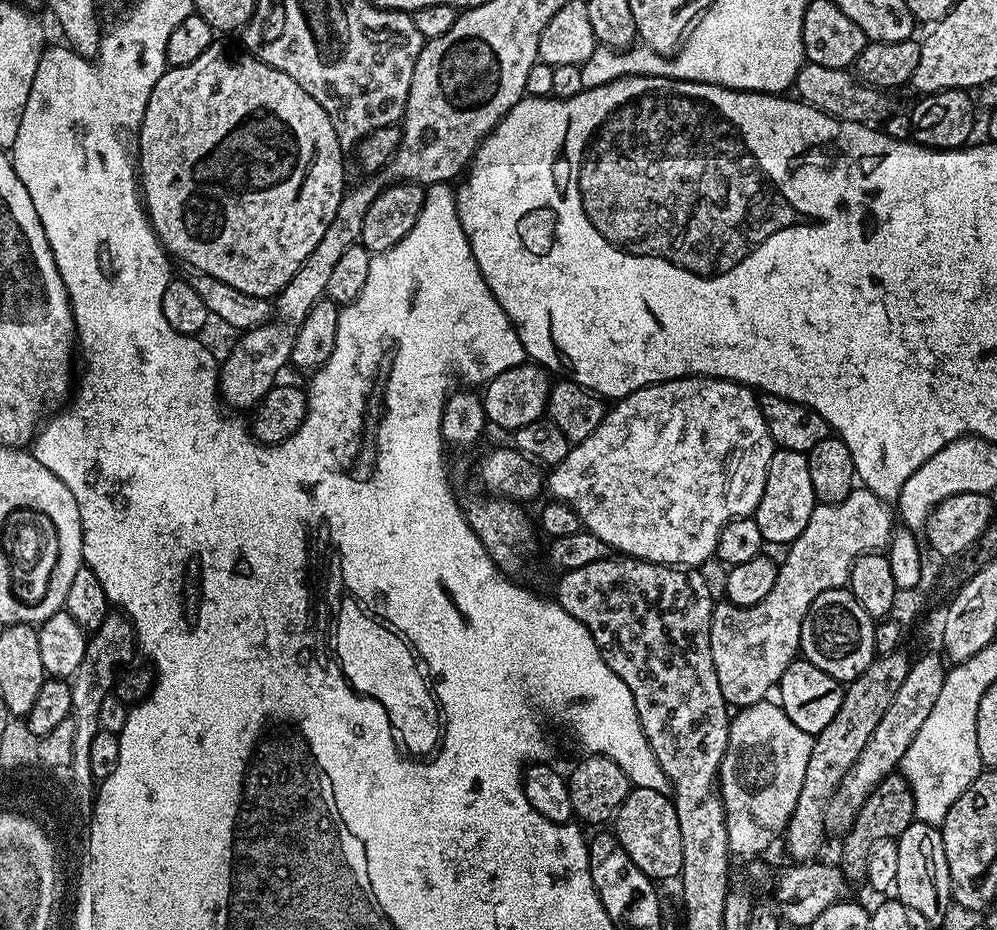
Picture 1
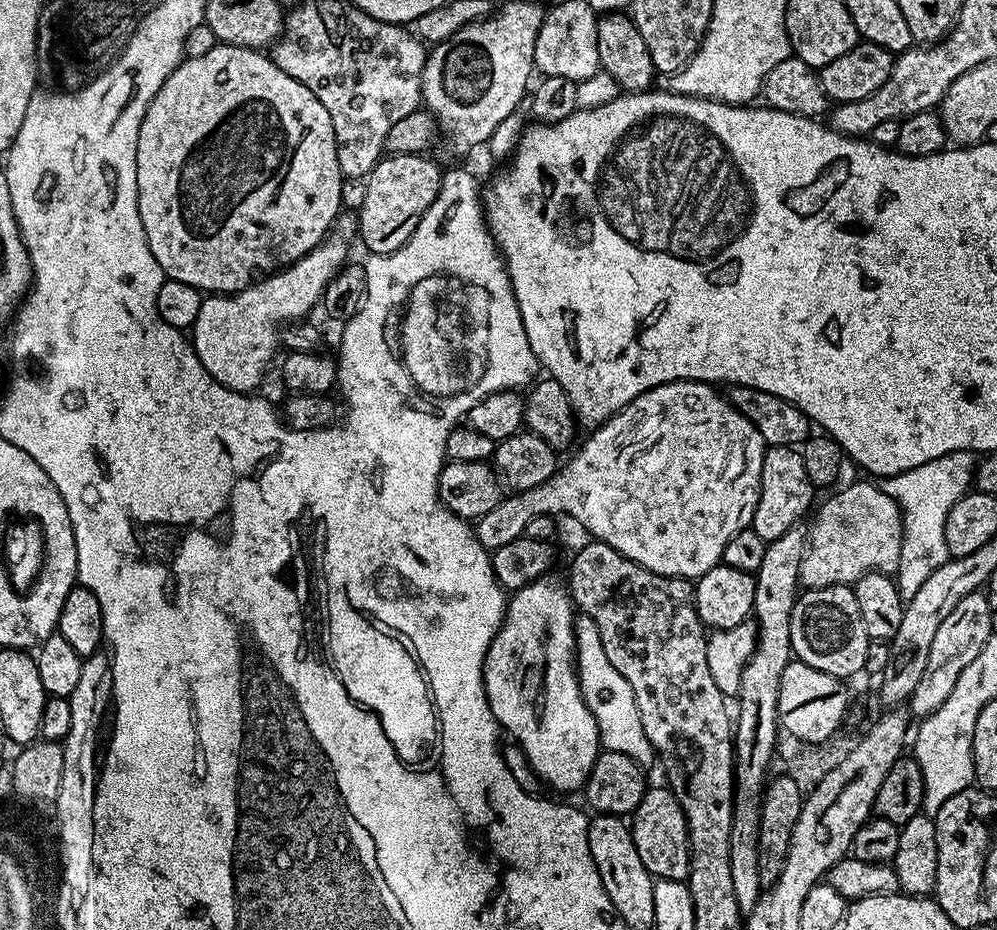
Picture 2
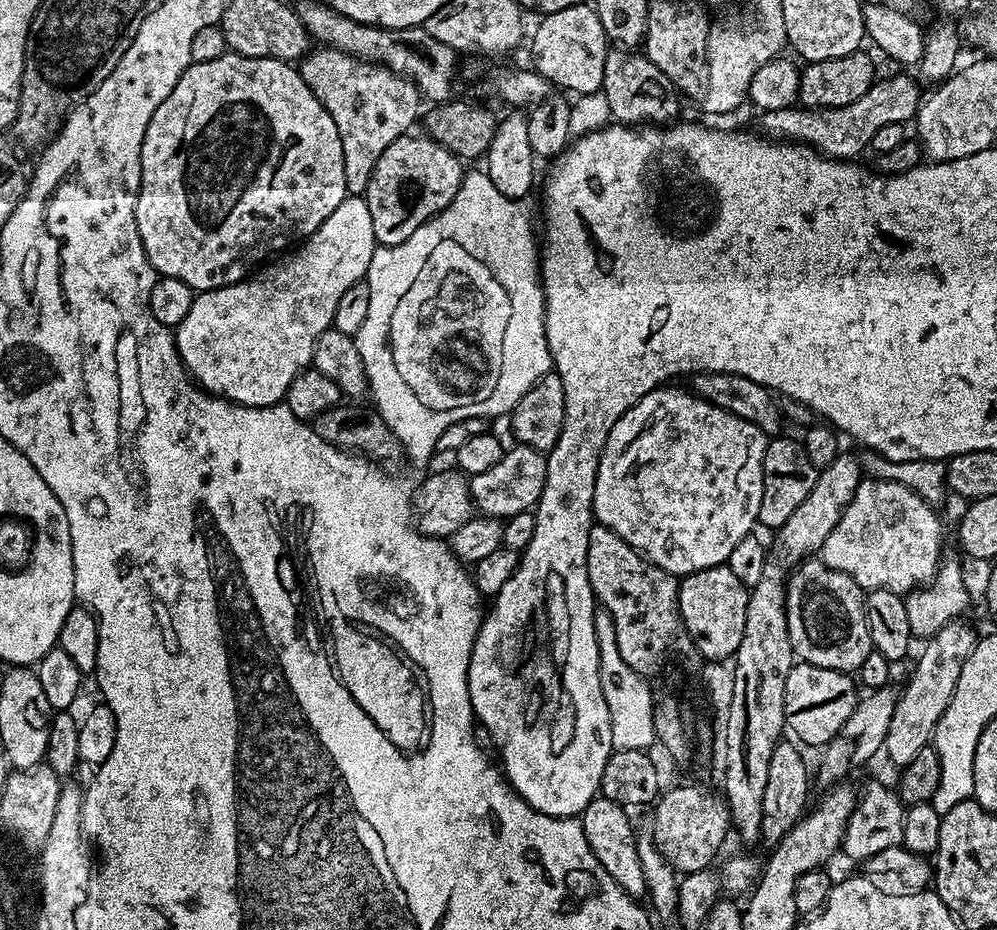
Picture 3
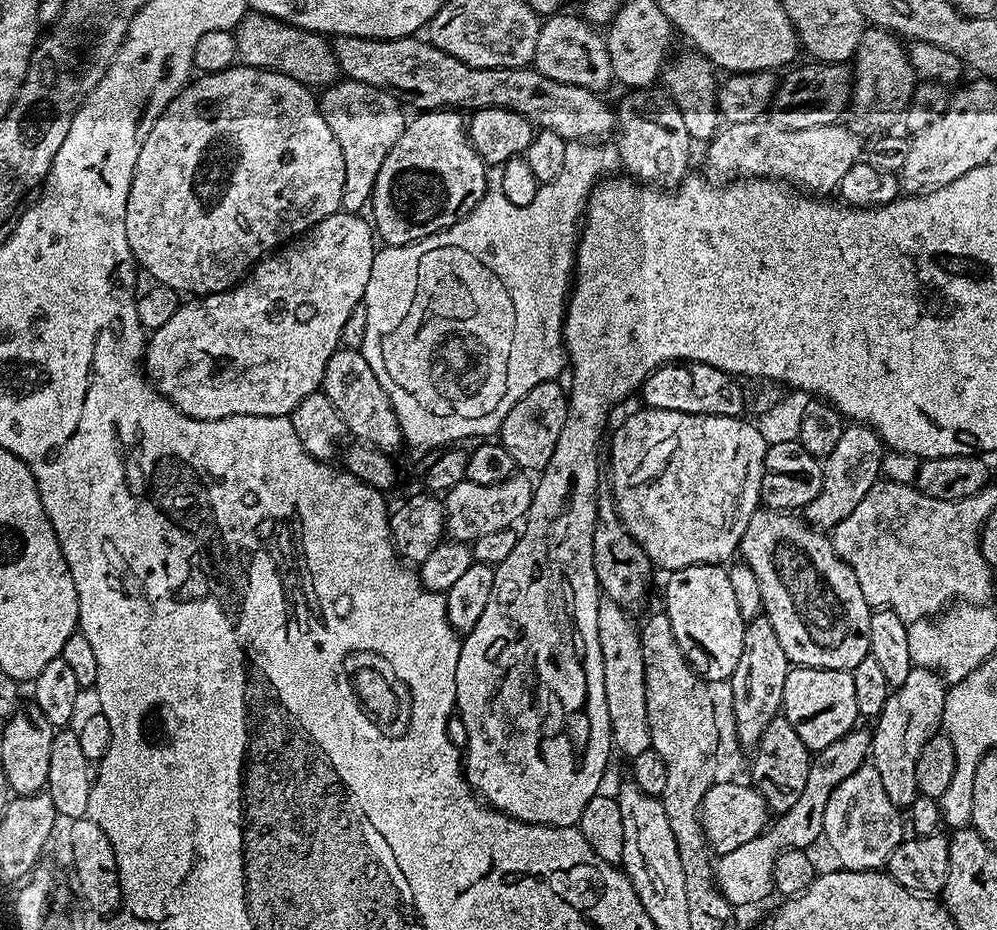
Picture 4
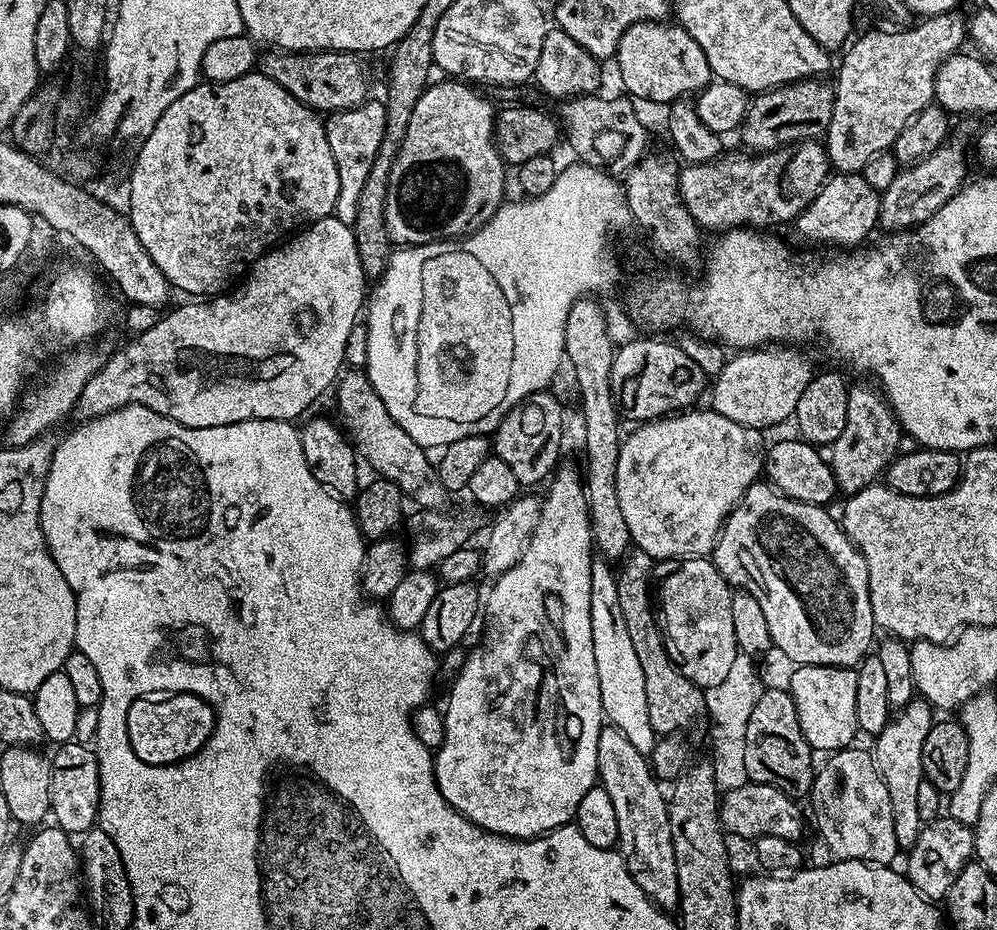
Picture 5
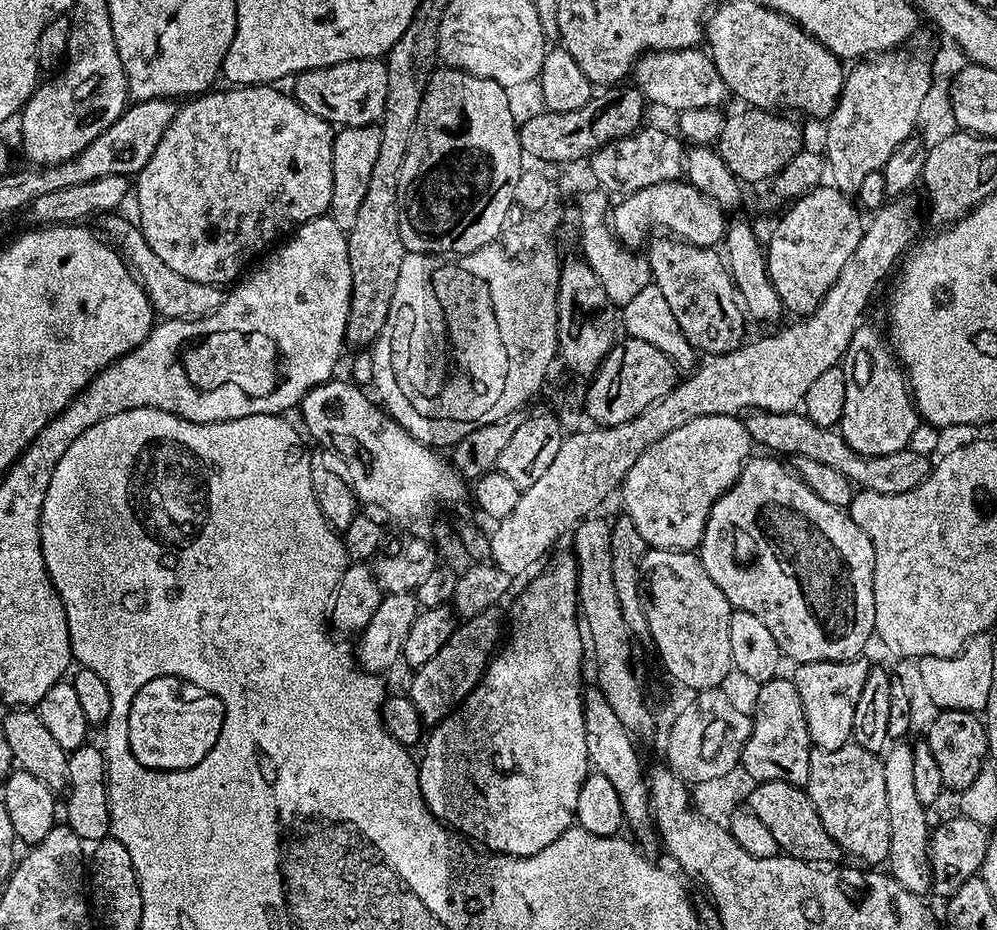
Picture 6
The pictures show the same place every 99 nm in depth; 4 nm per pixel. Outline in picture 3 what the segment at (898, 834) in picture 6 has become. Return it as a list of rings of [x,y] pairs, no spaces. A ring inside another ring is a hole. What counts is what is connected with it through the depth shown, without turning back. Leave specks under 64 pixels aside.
[[[960,618],[952,619],[923,645],[925,648],[916,660],[916,669],[899,693],[882,749],[883,755],[888,755],[899,766],[906,766],[922,749],[929,747],[942,714],[950,706],[954,686],[958,686],[958,674],[962,674],[962,666],[978,639],[978,632],[963,622]]]

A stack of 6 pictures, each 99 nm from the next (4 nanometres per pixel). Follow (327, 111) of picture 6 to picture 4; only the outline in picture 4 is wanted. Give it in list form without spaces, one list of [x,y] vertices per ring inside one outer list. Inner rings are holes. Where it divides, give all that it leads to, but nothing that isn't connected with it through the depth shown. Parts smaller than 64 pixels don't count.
[[[249,11],[234,29],[236,35],[236,52],[240,55],[239,63],[245,68],[261,68],[278,74],[286,74],[286,78],[294,78],[294,82],[305,84],[310,90],[323,90],[338,79],[336,59],[332,53],[332,45],[319,32],[304,32],[293,24],[275,20],[272,16],[264,16],[260,12]]]

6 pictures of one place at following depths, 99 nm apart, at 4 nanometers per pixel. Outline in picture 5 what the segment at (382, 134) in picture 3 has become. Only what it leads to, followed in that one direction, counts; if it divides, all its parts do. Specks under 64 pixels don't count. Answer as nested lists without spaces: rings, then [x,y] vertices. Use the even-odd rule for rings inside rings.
[[[369,98],[356,108],[347,108],[344,112],[331,113],[324,120],[326,142],[330,142],[330,154],[338,166],[338,198],[334,215],[342,222],[352,224],[358,214],[358,198],[362,194],[362,185],[374,166],[378,146],[382,146],[382,134],[386,134],[387,107],[375,98]]]

